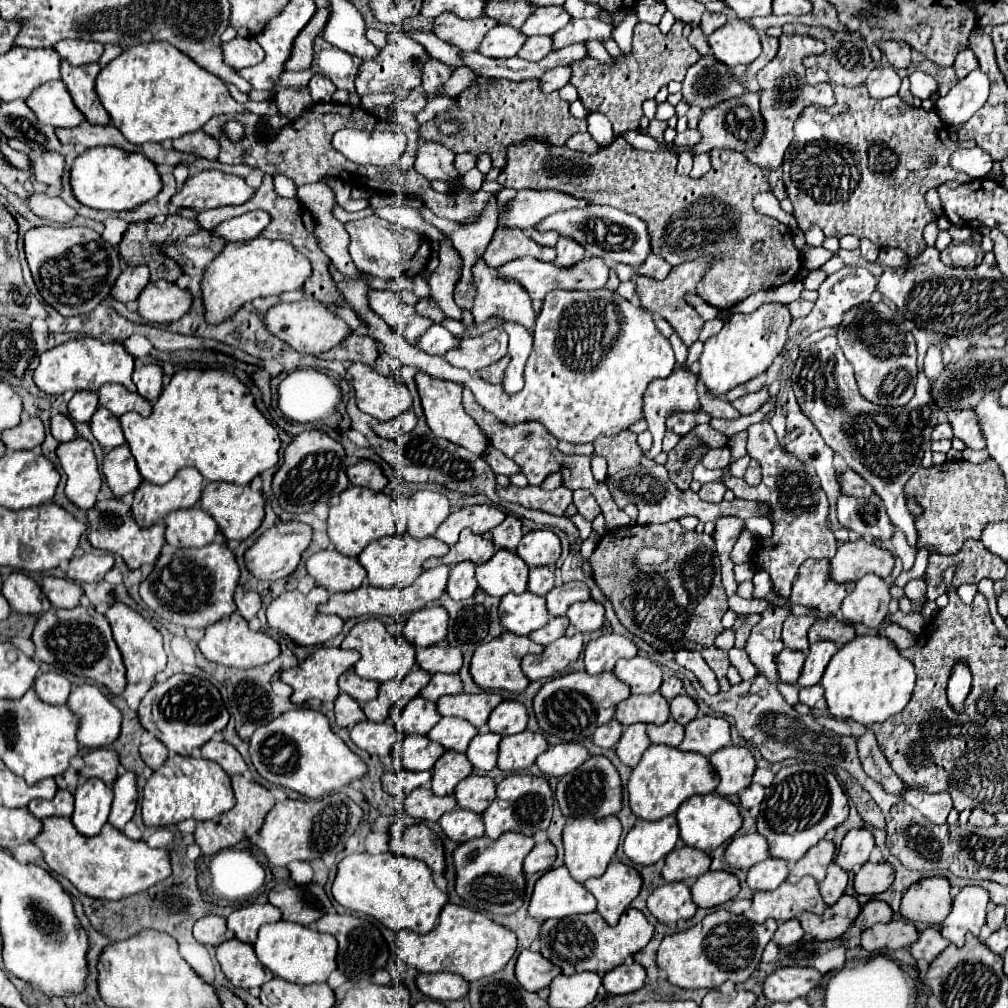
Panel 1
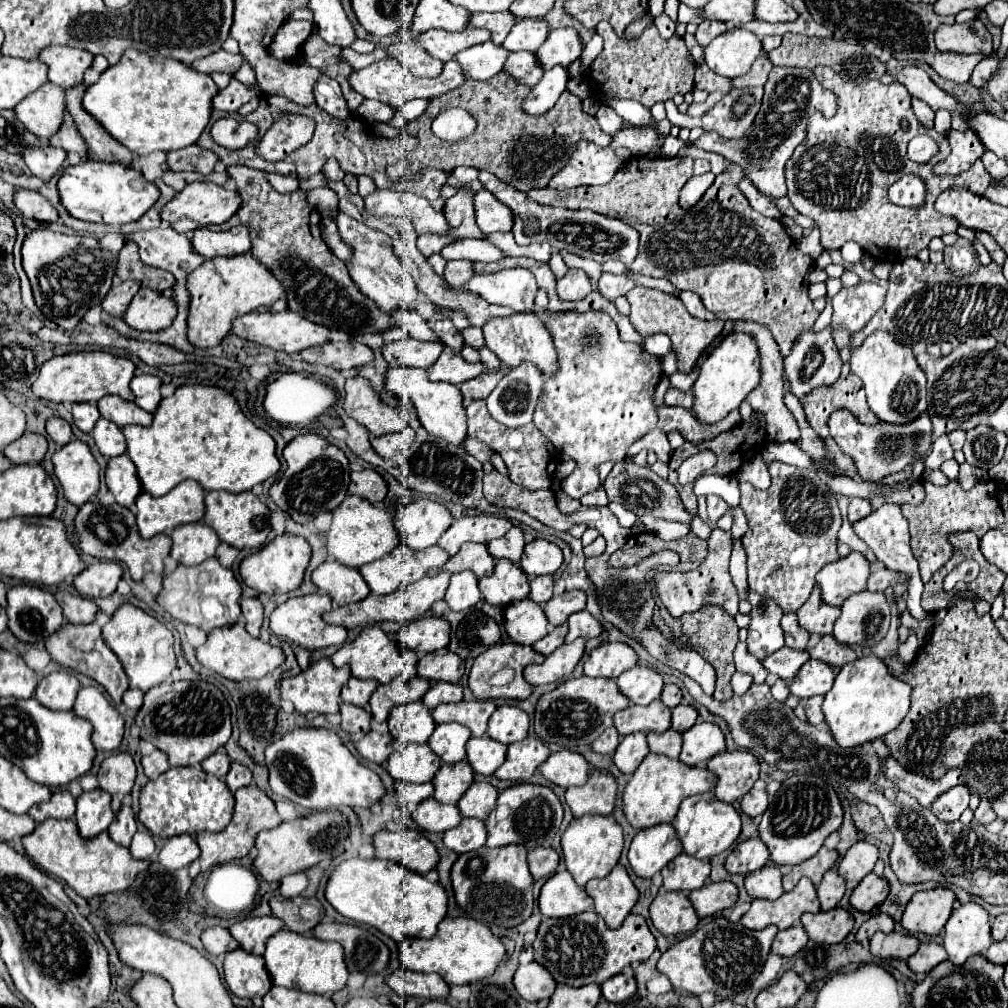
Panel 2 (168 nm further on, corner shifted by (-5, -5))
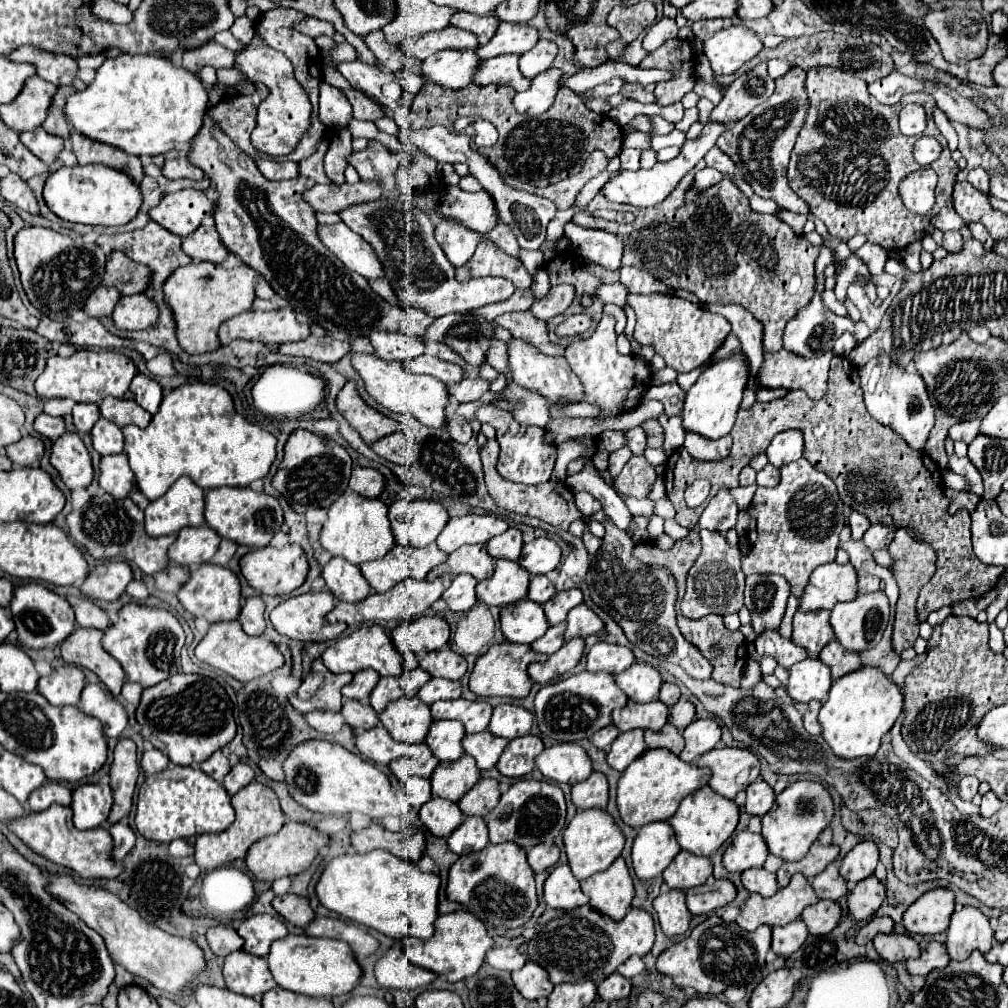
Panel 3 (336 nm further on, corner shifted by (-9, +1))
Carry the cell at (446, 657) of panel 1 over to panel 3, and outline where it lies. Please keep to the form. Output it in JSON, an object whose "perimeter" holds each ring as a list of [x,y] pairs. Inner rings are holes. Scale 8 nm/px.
{"perimeter":[[[439,649],[427,653],[427,657],[421,661],[421,667],[431,677],[445,677],[445,679],[461,679],[467,671],[467,661],[463,655],[455,653],[453,649]]]}

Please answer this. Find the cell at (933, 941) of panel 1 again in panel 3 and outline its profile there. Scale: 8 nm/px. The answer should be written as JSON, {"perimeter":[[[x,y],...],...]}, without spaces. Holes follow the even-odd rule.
{"perimeter":[[[931,941],[929,945],[923,947],[919,959],[909,959],[907,961],[907,971],[909,975],[927,975],[933,969],[945,969],[949,963],[949,955],[945,945]]]}

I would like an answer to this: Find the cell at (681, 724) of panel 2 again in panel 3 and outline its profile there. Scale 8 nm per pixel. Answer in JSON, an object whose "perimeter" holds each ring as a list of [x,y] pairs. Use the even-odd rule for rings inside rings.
{"perimeter":[[[679,699],[673,707],[669,707],[669,723],[679,731],[685,729],[695,719],[695,707],[687,699]]]}

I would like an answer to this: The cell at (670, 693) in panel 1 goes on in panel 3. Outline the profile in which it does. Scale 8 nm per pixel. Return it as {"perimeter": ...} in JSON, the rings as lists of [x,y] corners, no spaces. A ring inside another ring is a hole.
{"perimeter":[[[663,683],[661,691],[659,691],[659,699],[665,703],[665,705],[675,705],[679,701],[679,687],[675,683]]]}

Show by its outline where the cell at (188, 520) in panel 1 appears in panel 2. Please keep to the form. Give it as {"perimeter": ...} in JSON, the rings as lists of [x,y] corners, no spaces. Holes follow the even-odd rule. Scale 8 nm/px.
{"perimeter":[[[203,521],[179,525],[177,529],[173,529],[171,539],[171,557],[185,565],[203,563],[207,557],[215,555],[215,549],[219,545],[217,533]]]}

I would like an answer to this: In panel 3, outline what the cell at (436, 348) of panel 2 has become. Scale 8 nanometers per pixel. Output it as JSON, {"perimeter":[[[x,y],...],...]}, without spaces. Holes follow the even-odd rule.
{"perimeter":[[[375,331],[371,333],[371,345],[375,347],[375,355],[383,361],[407,361],[419,357],[425,351],[425,343],[415,337],[405,337],[401,333]]]}

